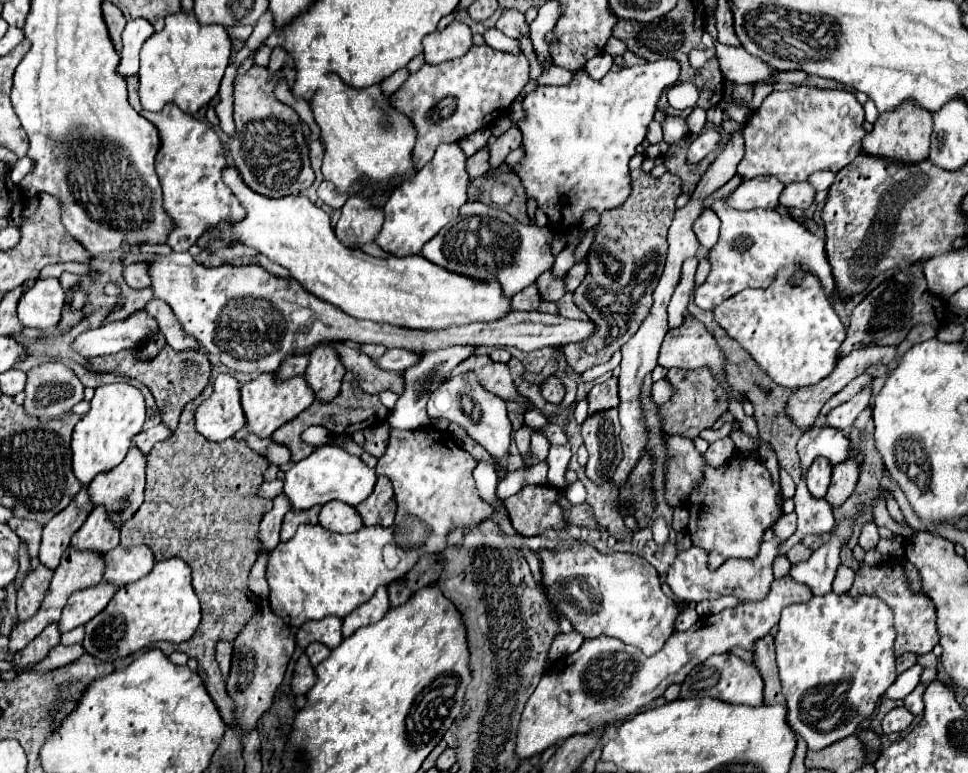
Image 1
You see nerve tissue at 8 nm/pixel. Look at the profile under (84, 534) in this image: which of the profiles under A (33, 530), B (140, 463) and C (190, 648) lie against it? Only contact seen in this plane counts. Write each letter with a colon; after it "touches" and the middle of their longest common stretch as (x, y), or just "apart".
A: apart
B: touches (109, 514)
C: touches (119, 534)

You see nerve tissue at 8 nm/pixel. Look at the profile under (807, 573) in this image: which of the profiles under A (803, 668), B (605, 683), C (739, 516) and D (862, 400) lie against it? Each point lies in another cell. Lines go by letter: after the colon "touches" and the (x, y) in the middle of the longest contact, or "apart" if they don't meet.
A: touches (823, 594)
B: touches (802, 582)
C: apart
D: apart

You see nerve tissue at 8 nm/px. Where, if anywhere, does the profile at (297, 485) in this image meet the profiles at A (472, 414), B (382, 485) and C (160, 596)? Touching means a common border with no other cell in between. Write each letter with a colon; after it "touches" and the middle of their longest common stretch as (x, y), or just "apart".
A: apart
B: touches (371, 492)
C: apart

